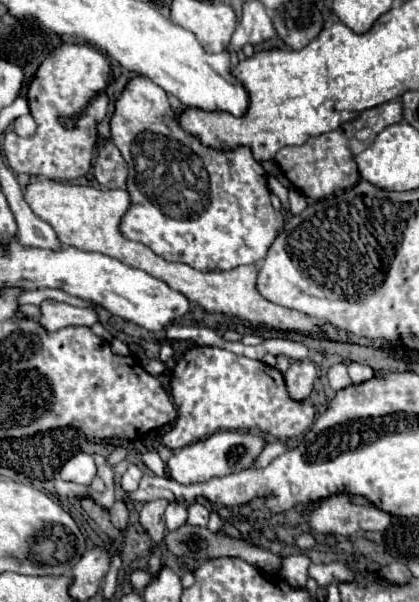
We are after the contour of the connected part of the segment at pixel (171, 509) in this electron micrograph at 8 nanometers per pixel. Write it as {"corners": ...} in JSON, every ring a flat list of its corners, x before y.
{"corners":[[178,502,168,504,168,508,166,508,166,526,168,526,170,532,174,528,180,528,182,524,186,524,186,518,188,518,188,510,186,510,184,504,178,504]]}

